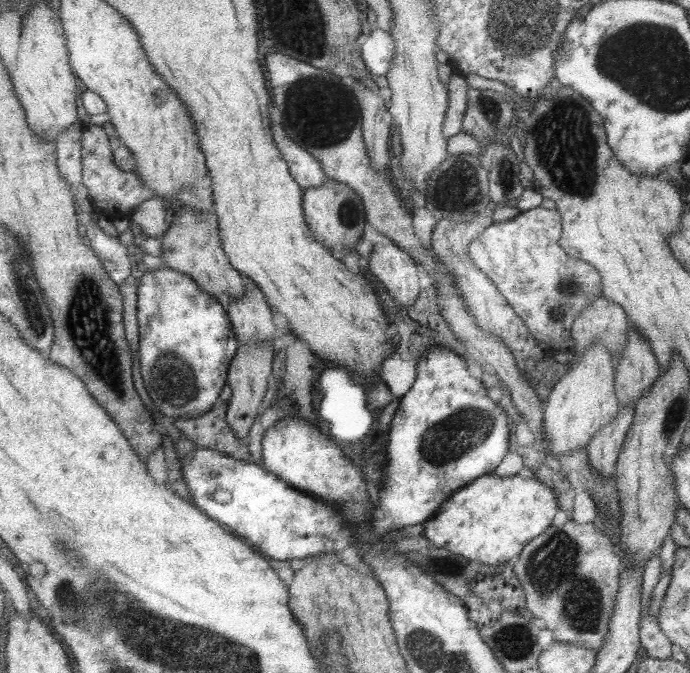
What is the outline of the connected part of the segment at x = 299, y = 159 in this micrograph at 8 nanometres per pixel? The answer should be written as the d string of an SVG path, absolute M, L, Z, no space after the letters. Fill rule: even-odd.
M277 114L273 130L277 146L284 153L284 159L288 161L289 168L296 181L304 189L323 186L329 178L324 171L321 161L317 160L312 155L312 152L304 149L288 135Z

